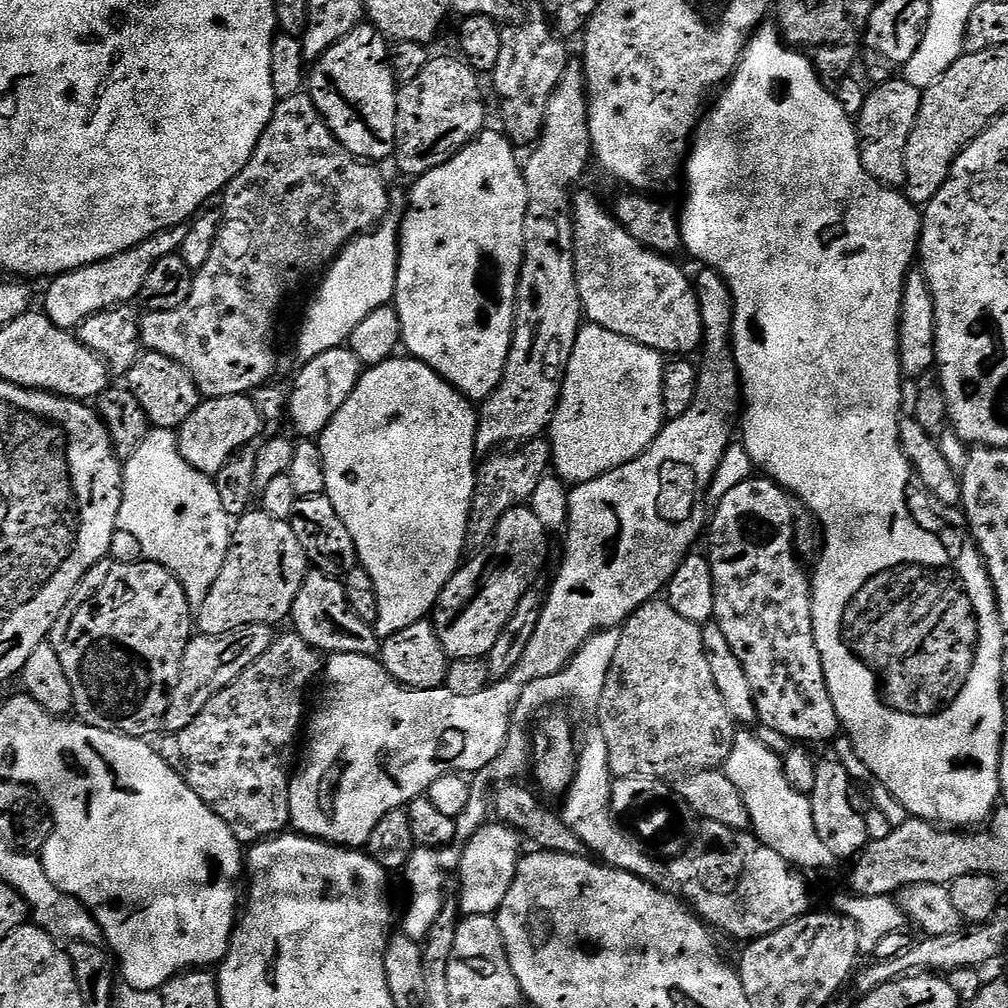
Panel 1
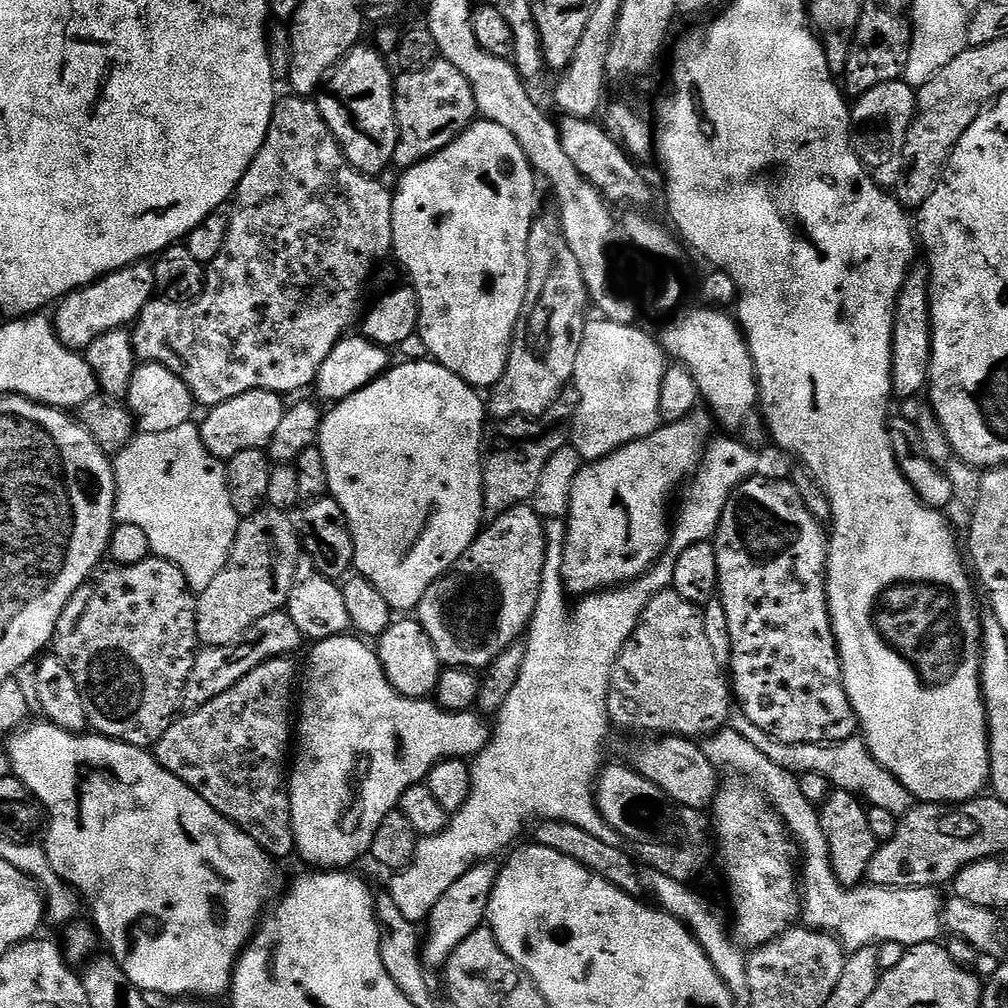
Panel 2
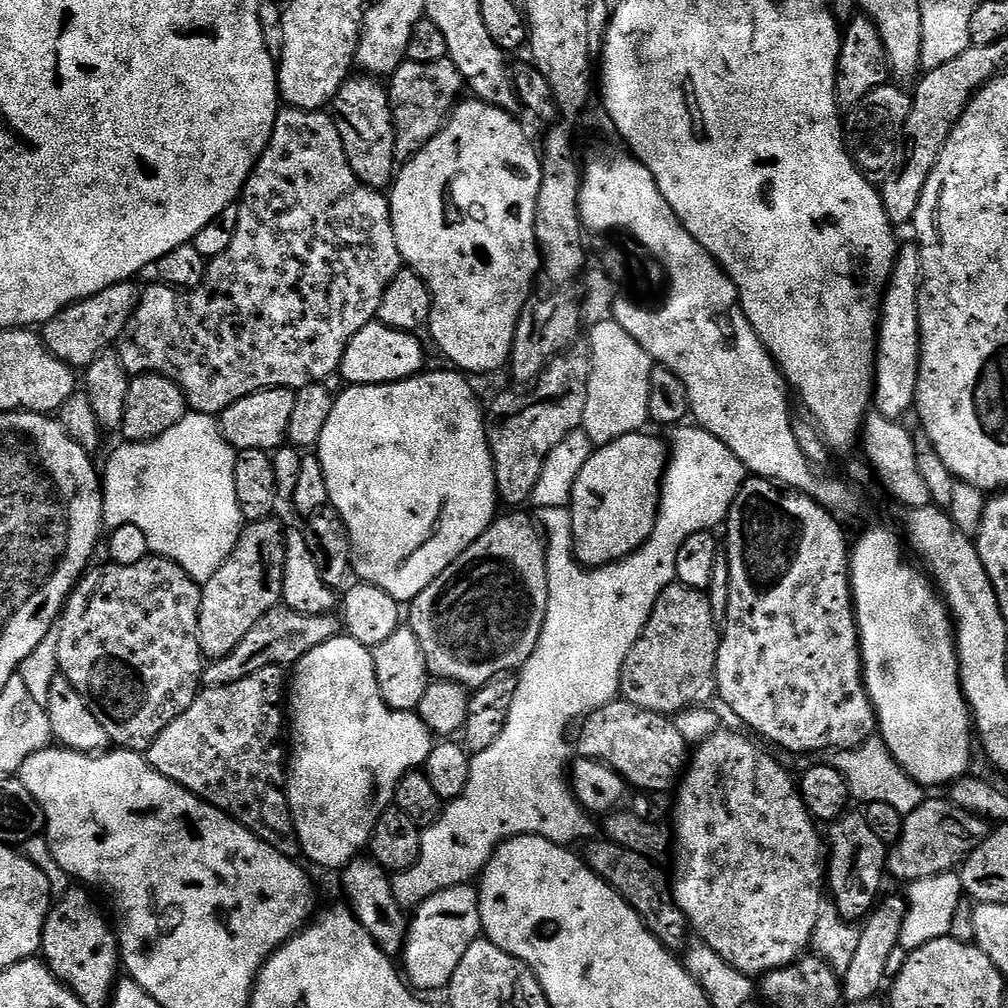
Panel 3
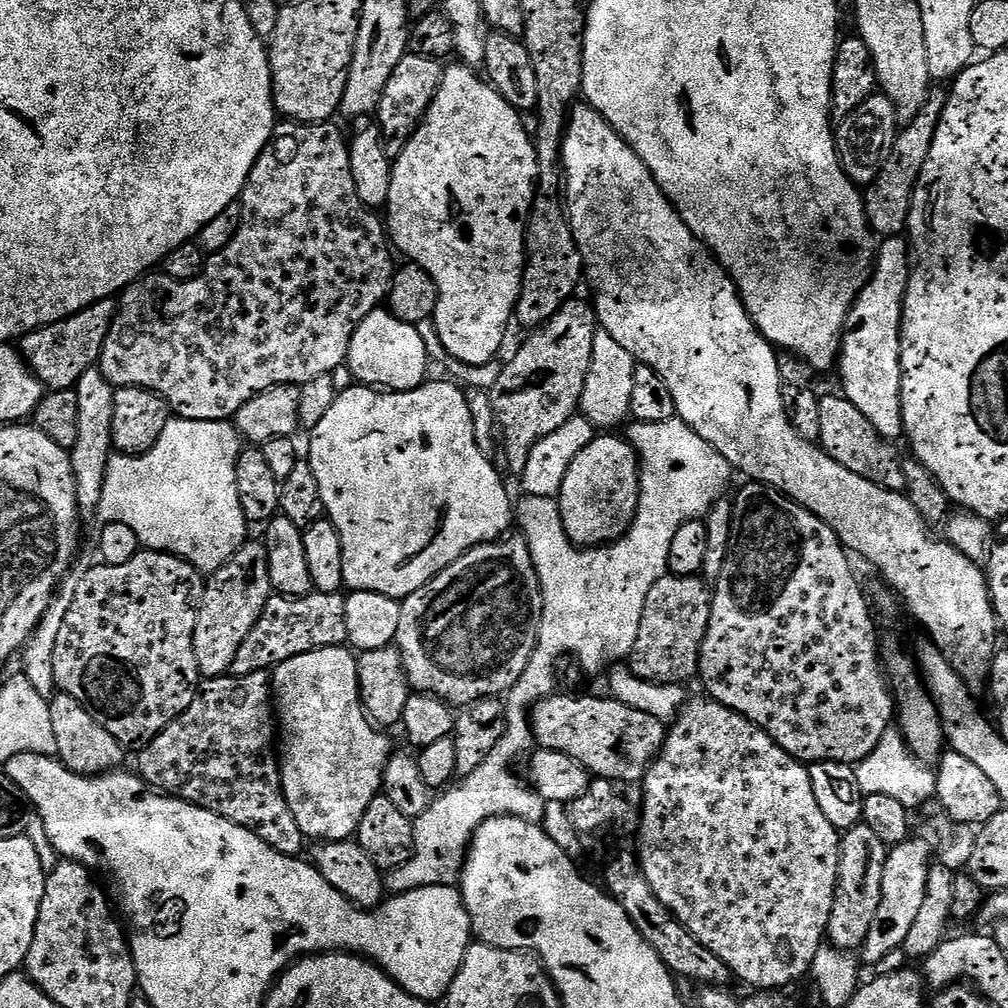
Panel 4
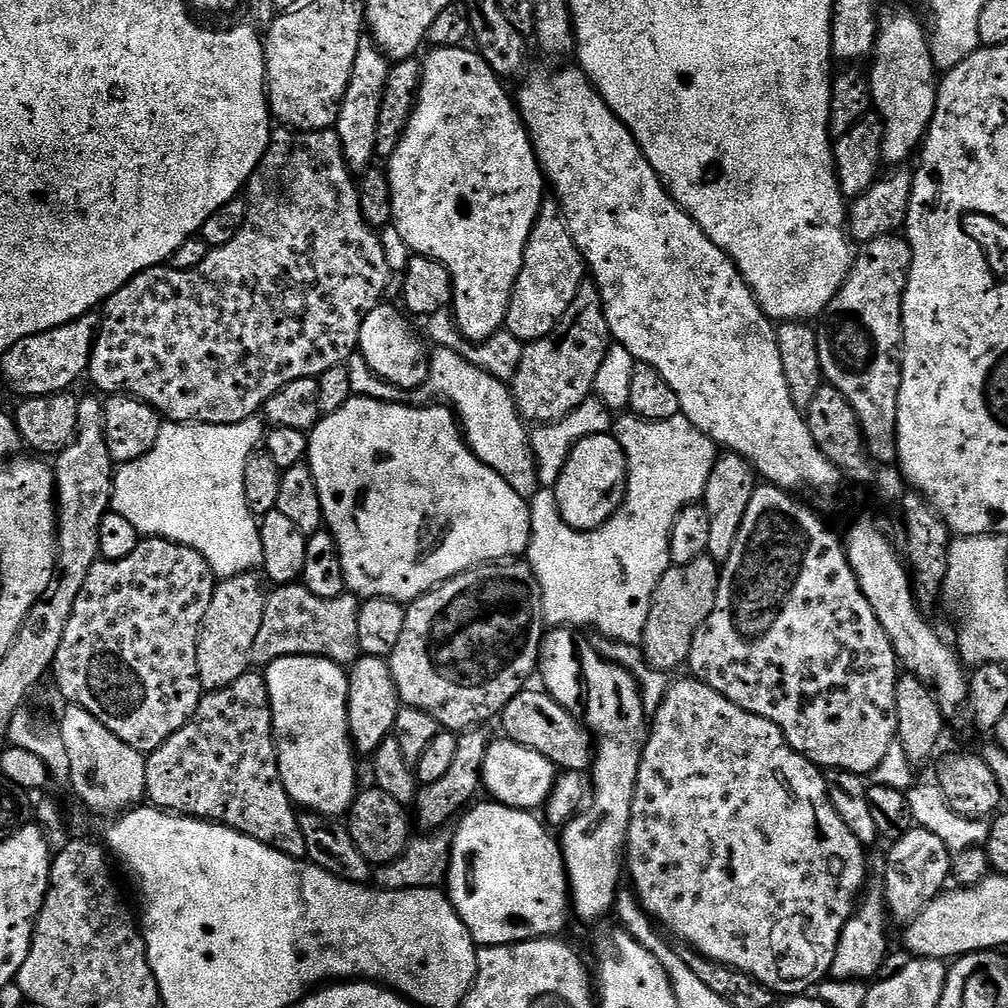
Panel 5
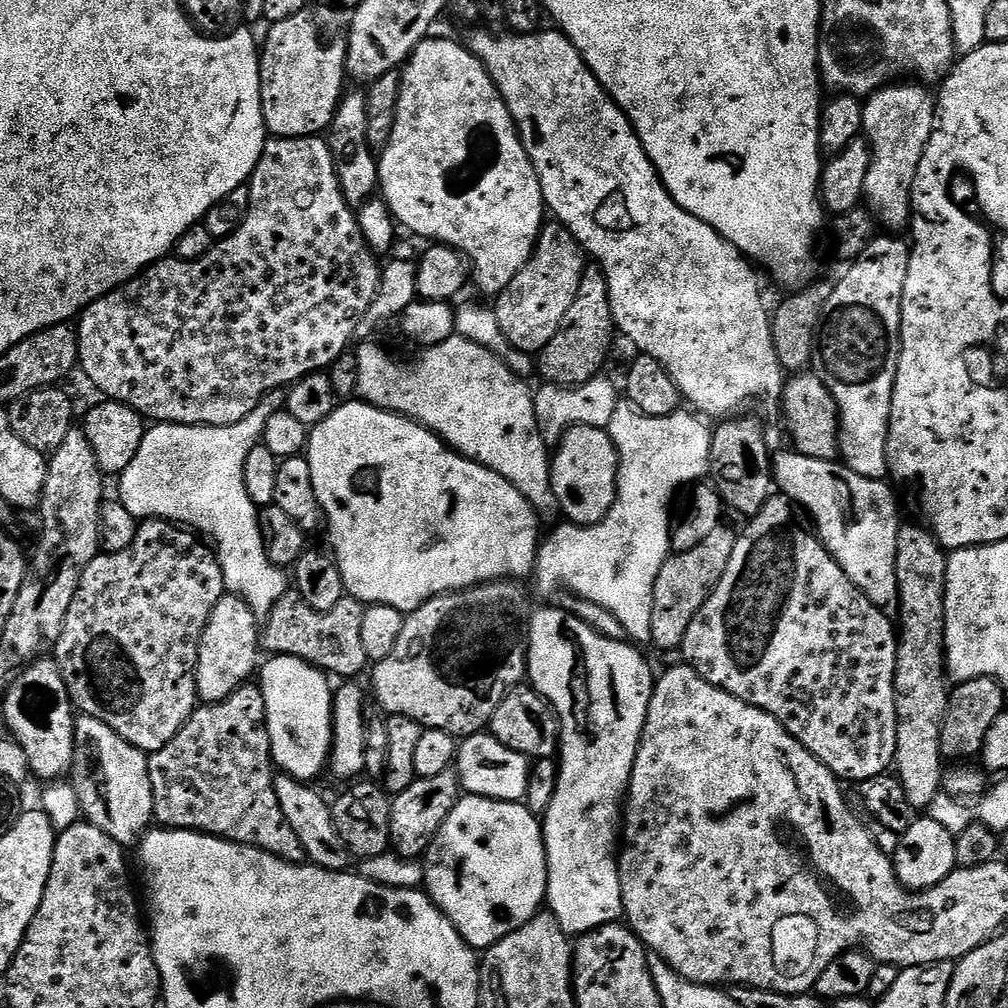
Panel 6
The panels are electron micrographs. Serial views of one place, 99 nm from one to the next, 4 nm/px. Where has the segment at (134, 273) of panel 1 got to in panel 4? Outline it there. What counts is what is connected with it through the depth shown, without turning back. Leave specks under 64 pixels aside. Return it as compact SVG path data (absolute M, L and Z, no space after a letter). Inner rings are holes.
M115 299L100 300L62 322L35 328L24 335L18 344L19 351L34 375L40 377L45 389L53 392L61 392L63 388L75 389L78 378L82 378L86 370L97 367L106 334L110 334L110 326L116 317L117 307Z

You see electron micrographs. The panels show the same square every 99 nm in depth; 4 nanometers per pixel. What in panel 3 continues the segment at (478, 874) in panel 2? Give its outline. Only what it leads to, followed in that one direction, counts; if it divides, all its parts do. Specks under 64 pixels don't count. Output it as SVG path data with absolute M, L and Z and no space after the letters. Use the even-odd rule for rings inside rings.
M471 883L436 892L417 904L404 934L402 968L407 983L421 993L432 992L435 988L447 989L454 978L454 970L458 970L458 962L462 962L462 954L470 950L481 932L480 893Z

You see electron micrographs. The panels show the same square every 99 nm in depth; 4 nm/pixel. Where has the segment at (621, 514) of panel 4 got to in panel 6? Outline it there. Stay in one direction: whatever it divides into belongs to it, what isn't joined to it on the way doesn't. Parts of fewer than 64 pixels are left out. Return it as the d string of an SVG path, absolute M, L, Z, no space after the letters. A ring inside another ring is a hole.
M571 428L555 445L552 461L552 489L560 503L563 519L576 526L596 524L616 501L616 475L620 459L612 439L603 428Z

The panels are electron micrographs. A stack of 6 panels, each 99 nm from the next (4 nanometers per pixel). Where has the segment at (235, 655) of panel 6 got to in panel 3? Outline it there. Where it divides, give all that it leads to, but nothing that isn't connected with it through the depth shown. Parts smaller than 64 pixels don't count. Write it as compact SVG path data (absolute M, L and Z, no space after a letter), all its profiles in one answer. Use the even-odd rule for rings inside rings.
M276 518L251 521L241 531L230 558L222 562L218 574L202 585L198 642L209 661L230 654L230 650L250 634L250 626L281 603L282 574L286 562L285 531L285 525L280 525Z

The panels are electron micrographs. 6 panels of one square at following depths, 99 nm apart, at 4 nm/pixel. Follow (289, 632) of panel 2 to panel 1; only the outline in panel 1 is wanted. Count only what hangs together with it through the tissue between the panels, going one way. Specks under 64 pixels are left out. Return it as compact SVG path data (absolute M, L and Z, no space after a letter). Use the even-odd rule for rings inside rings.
M247 624L238 630L230 630L226 634L196 634L188 641L186 654L182 658L182 670L178 678L178 686L170 694L170 706L166 706L166 718L164 719L164 728L168 732L181 732L186 730L206 710L206 702L214 698L226 686L242 674L266 650L270 650L274 639L274 628L271 624Z

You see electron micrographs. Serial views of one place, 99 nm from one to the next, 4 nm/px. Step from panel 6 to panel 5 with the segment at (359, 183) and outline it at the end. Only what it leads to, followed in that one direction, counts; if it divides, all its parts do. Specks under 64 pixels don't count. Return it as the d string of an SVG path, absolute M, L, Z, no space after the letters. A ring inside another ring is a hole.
M370 38L361 39L358 58L354 58L354 70L350 70L350 82L346 86L346 94L340 103L340 113L334 125L346 166L354 174L367 172L377 159L378 110L381 106L382 90L386 88L389 67L388 57L376 47L376 43Z

